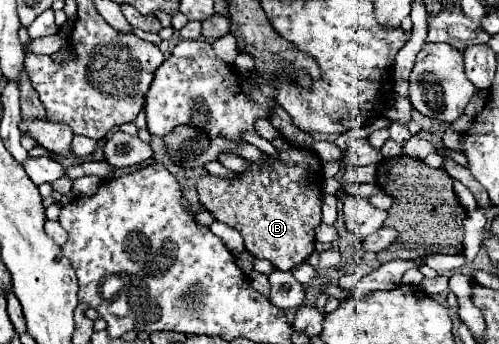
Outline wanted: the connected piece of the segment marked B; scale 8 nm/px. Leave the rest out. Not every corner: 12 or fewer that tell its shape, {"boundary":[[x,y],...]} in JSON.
{"boundary":[[280,158],[238,180],[202,176],[198,196],[278,270],[314,252],[322,164]]}

